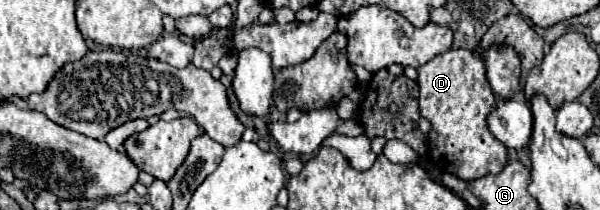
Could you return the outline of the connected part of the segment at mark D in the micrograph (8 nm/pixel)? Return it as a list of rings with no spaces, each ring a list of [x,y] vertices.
[[[448,49],[442,55],[436,55],[432,61],[418,69],[418,87],[420,87],[420,115],[432,123],[426,141],[430,145],[430,157],[440,165],[444,173],[452,173],[464,181],[480,179],[488,173],[500,173],[506,165],[506,147],[490,133],[486,125],[486,115],[496,103],[496,95],[486,81],[486,69],[480,59],[476,59],[466,49]]]

